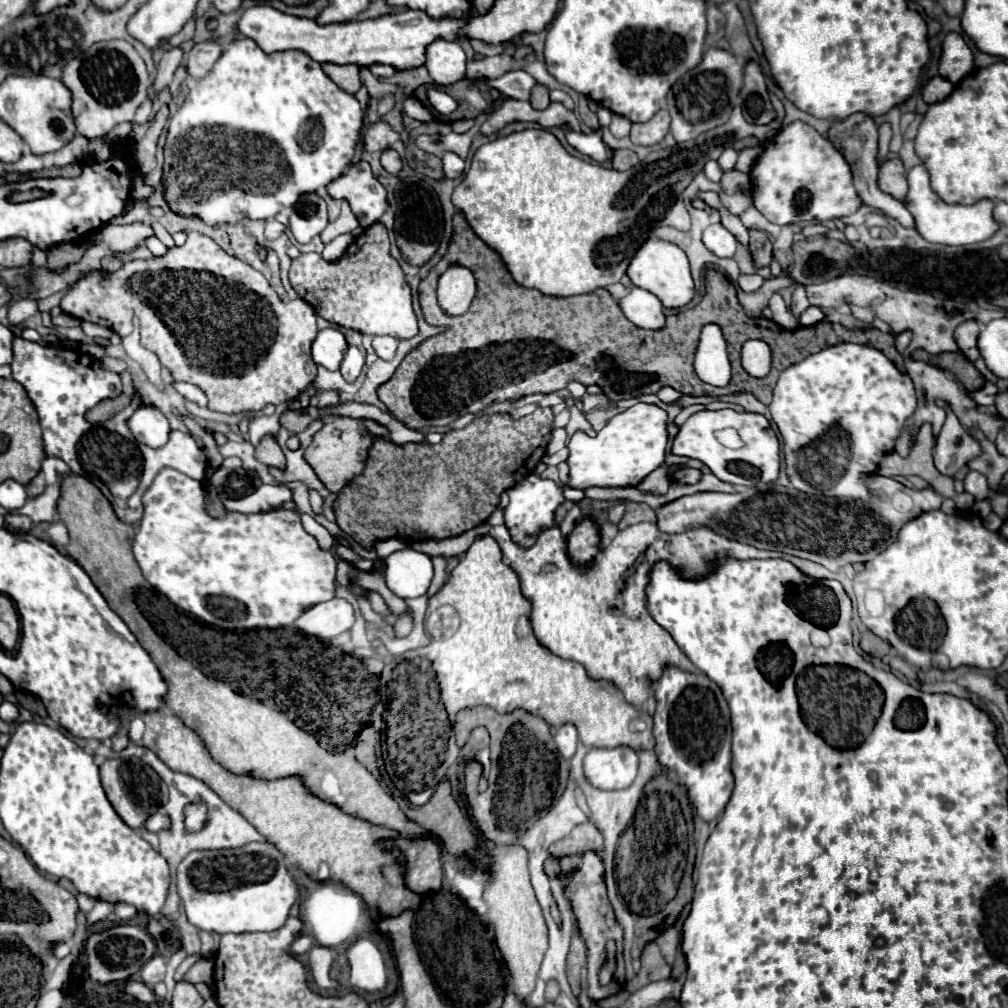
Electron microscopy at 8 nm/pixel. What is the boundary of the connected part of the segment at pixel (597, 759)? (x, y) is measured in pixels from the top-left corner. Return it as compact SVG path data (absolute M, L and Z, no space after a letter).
M629 747L591 749L585 755L583 769L595 789L625 789L637 775L637 751Z

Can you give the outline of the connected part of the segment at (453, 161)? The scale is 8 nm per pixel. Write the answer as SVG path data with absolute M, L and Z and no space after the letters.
M445 153L441 159L443 159L443 171L445 171L445 177L447 179L455 179L455 177L459 177L463 173L465 161L459 155Z

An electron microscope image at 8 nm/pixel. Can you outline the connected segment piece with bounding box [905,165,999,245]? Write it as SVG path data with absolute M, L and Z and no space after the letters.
M917 165L907 171L909 193L905 197L907 209L913 213L915 229L919 235L937 245L969 245L979 243L993 237L999 229L997 221L993 221L993 201L981 199L973 205L949 205L945 203L929 185L929 171L925 165Z

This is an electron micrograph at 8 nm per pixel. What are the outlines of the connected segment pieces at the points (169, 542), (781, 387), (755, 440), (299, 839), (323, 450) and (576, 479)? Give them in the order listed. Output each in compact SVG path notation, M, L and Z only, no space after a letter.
M169 467L161 469L161 473L153 479L151 487L143 495L143 505L145 515L133 539L133 553L143 577L163 595L167 595L171 603L195 615L197 619L203 619L205 623L221 629L287 627L305 609L335 597L335 557L325 549L321 557L321 545L303 529L301 517L295 511L279 507L251 515L227 513L223 519L215 519L205 509L203 483Z
M841 343L841 345L833 345L827 347L815 355L805 357L803 361L799 361L797 365L787 367L781 375L779 381L773 389L773 401L769 405L771 417L777 423L781 437L783 437L783 453L785 453L785 463L787 463L787 477L793 483L795 489L803 491L803 493L821 493L827 497L841 497L841 499L861 499L865 501L865 497L869 497L869 489L865 485L865 481L869 479L867 471L861 471L861 455L887 455L891 453L891 449L895 447L895 441L899 439L899 435L903 433L905 421L915 413L917 407L917 395L915 395L915 385L911 381L911 377L907 373L901 373L879 349L867 347L867 345L855 345L855 343Z
M733 409L693 413L681 425L677 437L673 439L671 453L705 463L711 469L711 473L717 475L719 479L721 471L725 469L735 475L757 471L763 483L771 483L779 477L779 461L781 461L779 441L769 421L759 413L747 413L747 411L739 413Z
M119 708L118 716L122 727L127 728L131 742L153 749L153 753L157 753L157 757L161 757L169 769L177 769L179 773L189 773L191 777L205 781L205 785L209 785L219 797L225 797L227 805L233 805L233 809L237 809L251 825L257 825L261 835L311 879L341 881L351 891L359 893L369 909L381 917L399 915L405 909L417 909L421 899L403 885L403 867L397 863L399 853L387 853L381 845L377 845L377 839L399 837L397 831L347 815L337 805L311 795L299 777L265 781L249 775L229 773L211 759L203 741L193 729L185 727L179 717L165 715L163 711L142 713L133 710L139 716L131 718L127 716L128 709L131 708Z
M337 417L331 423L325 423L321 431L315 433L313 443L305 451L307 463L315 469L319 479L335 493L339 493L349 481L363 473L369 449L375 439L385 439L389 433L379 433L375 421L369 419L351 419L351 417Z
M637 403L627 411L615 415L597 437L587 437L585 433L575 433L569 441L569 469L571 487L591 487L591 485L637 485L647 473L663 463L667 445L667 413L655 405Z

